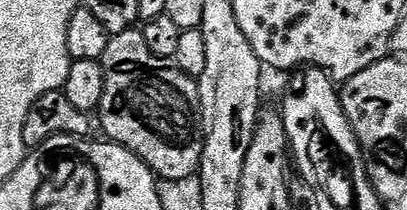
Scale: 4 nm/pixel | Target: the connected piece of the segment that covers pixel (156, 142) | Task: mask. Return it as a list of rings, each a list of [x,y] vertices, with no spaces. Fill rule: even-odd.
[[[133,29],[111,36],[102,60],[106,89],[98,108],[100,127],[107,138],[135,153],[161,180],[195,176],[200,169],[204,148],[204,122],[200,112],[200,88],[193,76],[187,75],[173,60],[154,57],[146,45],[143,30]]]

